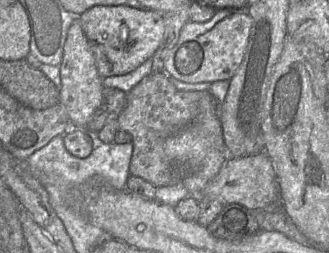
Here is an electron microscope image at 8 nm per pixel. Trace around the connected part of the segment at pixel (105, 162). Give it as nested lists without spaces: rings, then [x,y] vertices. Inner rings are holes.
[[[64,135],[54,137],[48,144],[34,152],[27,160],[26,165],[31,174],[37,179],[37,174],[58,174],[65,181],[84,184],[93,177],[100,178],[115,189],[126,189],[126,182],[129,173],[129,166],[133,152],[131,142],[124,144],[117,143],[96,143],[91,154],[86,158],[78,158],[70,154],[64,145]]]

